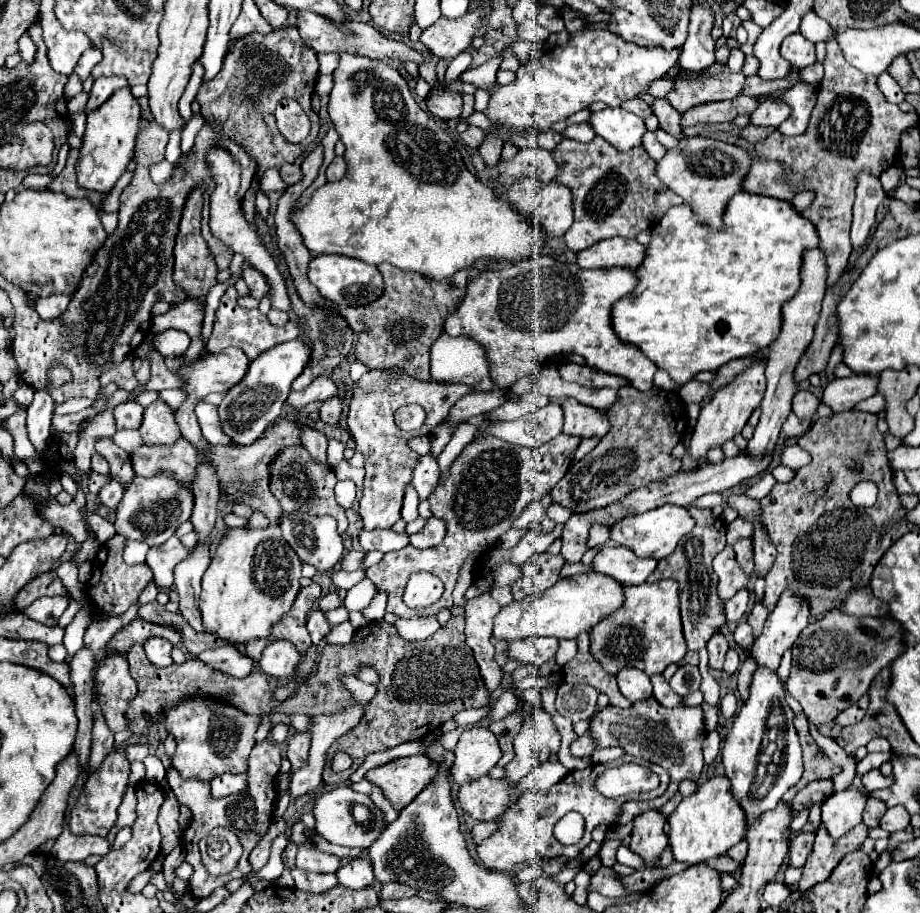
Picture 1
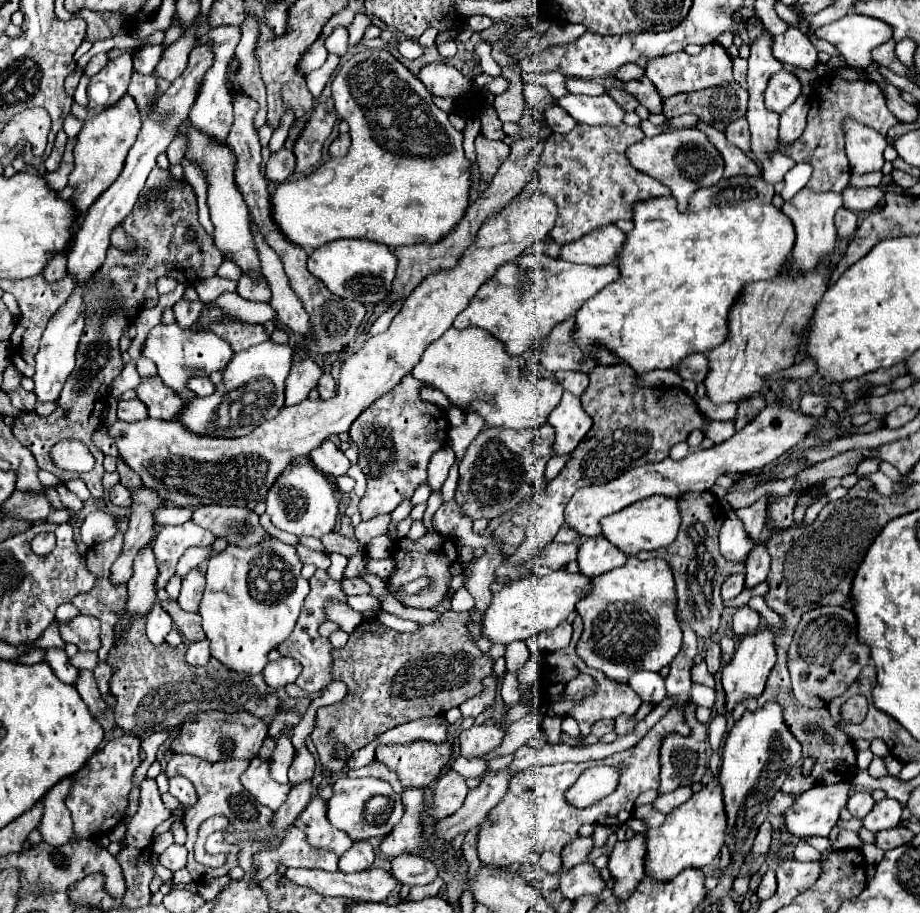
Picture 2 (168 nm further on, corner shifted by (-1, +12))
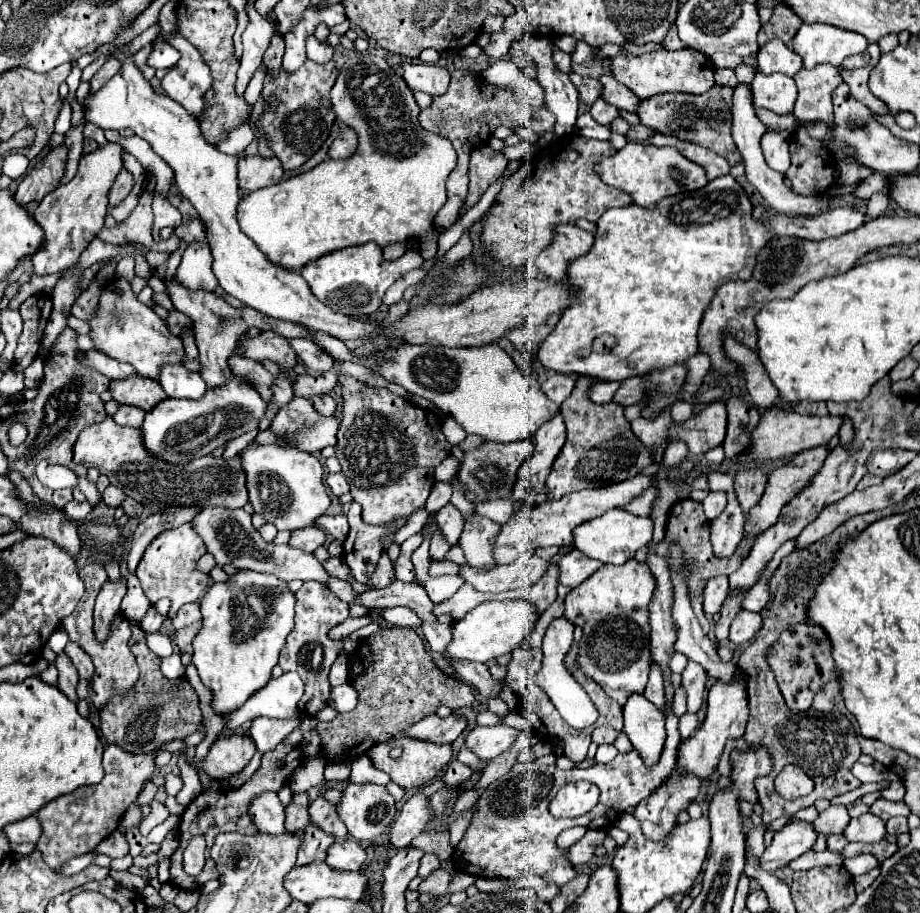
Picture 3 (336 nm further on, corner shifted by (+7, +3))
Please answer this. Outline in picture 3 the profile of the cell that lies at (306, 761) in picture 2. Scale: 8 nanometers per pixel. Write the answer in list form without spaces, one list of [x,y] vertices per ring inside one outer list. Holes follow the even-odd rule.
[[[296,792],[292,794],[290,804],[286,806],[286,828],[290,832],[302,832],[308,824],[308,794]]]

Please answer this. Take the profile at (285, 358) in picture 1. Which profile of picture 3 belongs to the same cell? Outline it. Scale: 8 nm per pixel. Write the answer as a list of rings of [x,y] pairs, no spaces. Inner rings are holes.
[[[232,376],[226,384],[208,388],[202,400],[164,400],[164,404],[158,404],[158,408],[146,414],[140,430],[150,452],[174,464],[186,464],[194,458],[212,454],[216,448],[242,434],[258,430],[266,408],[266,402],[250,378]]]

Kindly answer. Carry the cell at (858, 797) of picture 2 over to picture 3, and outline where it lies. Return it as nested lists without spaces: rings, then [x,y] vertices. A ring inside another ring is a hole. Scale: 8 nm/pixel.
[[[830,806],[812,824],[822,834],[828,834],[828,836],[830,834],[842,834],[844,828],[846,828],[846,824],[850,824],[850,814],[848,814],[846,806]]]

